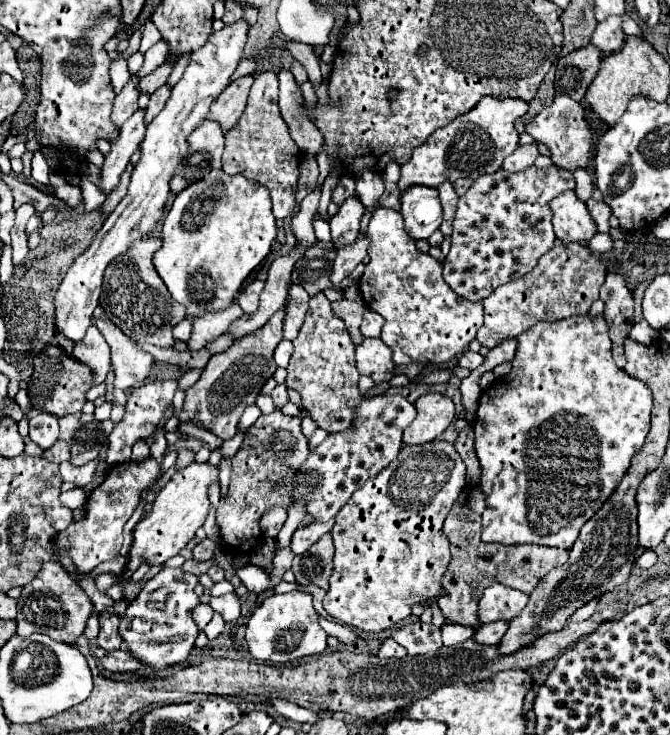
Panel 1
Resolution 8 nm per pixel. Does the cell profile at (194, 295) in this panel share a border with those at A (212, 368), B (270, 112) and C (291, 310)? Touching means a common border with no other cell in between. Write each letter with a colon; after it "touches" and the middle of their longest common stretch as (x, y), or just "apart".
A: apart
B: touches (256, 182)
C: apart

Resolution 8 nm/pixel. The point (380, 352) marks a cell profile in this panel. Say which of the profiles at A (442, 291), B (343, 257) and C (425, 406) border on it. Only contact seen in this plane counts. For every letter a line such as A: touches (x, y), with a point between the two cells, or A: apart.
A: touches (390, 350)
B: apart
C: apart

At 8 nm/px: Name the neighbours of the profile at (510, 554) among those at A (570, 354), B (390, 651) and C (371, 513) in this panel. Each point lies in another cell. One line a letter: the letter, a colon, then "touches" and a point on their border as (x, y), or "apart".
A: touches (507, 544)
B: apart
C: touches (448, 541)

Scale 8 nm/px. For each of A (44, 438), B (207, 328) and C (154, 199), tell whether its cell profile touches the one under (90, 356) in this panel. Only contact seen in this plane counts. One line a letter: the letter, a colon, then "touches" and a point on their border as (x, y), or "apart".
A: apart
B: apart
C: touches (84, 335)

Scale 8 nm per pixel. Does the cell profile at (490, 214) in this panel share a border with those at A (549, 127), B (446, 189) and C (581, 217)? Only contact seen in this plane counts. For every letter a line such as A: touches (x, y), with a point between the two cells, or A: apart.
A: touches (563, 168)
B: touches (454, 216)
C: touches (551, 210)

